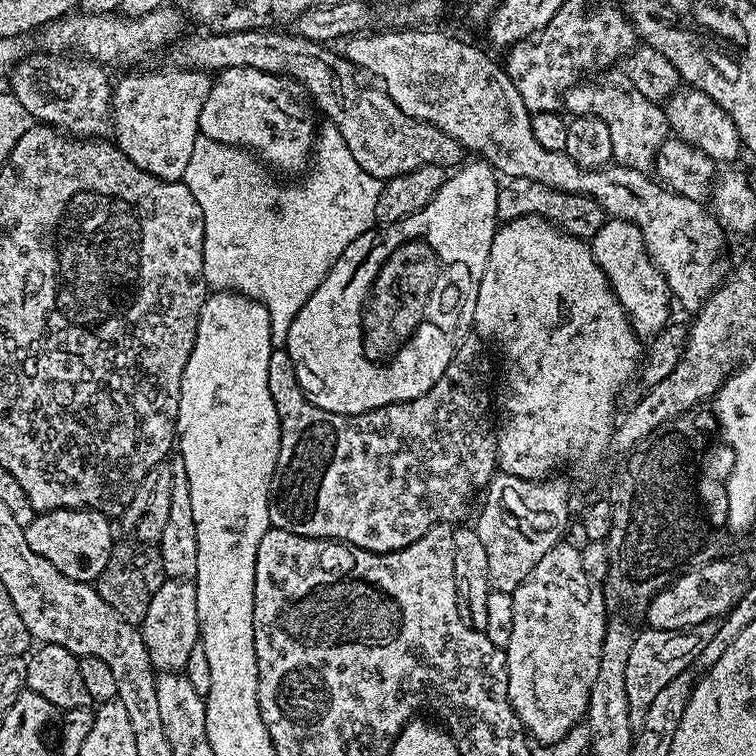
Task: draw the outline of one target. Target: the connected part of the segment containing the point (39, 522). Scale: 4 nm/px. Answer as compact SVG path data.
M59 508L53 512L37 514L26 525L24 533L30 550L34 550L34 554L46 558L46 562L50 562L50 566L57 568L63 576L83 584L92 584L102 574L102 570L106 570L106 562L110 558L114 547L112 528L114 532L113 521L102 515L101 512L95 512L92 508Z

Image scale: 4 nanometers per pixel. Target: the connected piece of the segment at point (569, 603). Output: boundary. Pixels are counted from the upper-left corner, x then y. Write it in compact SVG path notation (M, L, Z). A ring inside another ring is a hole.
M561 542L555 544L550 550L546 550L542 562L538 562L538 566L534 566L534 570L528 575L526 582L522 582L522 586L518 586L511 592L512 601L514 602L514 634L510 634L510 642L506 649L508 658L508 699L512 701L518 718L524 723L524 731L528 733L533 741L540 740L536 742L541 745L557 744L568 731L581 723L587 713L590 690L594 686L594 678L598 678L598 662L602 658L602 642L610 619L609 613L604 613L603 591L605 592L605 589L594 578L590 578L590 574L586 574L586 569L582 567L580 548L577 545Z

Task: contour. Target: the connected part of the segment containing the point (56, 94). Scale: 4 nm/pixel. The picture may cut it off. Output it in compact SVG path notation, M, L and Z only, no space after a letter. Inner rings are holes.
M43 54L20 61L12 69L10 91L26 106L33 121L47 124L69 136L77 138L104 138L113 131L113 85L103 67L95 62L75 64L60 54Z

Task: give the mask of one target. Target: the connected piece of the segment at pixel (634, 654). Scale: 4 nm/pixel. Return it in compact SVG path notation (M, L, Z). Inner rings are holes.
M707 620L698 626L664 631L662 629L646 628L633 637L629 657L626 660L625 691L627 708L631 722L639 726L650 705L658 698L658 693L664 690L674 678L683 675L696 660L696 655L716 636L717 621Z

